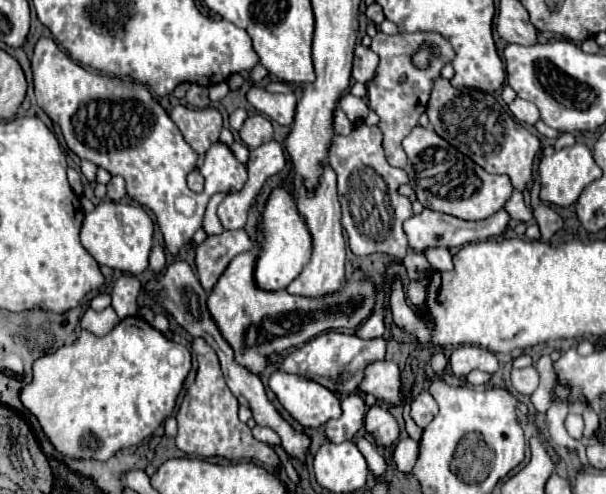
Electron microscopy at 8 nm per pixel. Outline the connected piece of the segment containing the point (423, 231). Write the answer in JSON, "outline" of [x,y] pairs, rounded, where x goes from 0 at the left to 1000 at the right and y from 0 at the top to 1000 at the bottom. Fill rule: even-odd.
{"outline":[[[700,423],[693,435],[683,435],[673,447],[667,447],[667,468],[673,476],[673,496],[680,504],[686,504],[686,512],[700,512],[700,504],[710,504],[710,500],[736,500],[736,504],[752,500],[756,504],[769,492],[802,488],[805,480],[822,480],[835,468],[840,447],[842,439],[832,423],[825,423],[818,435],[795,443],[795,447],[766,447],[766,443],[736,435],[736,431],[719,431],[719,427]]]}

